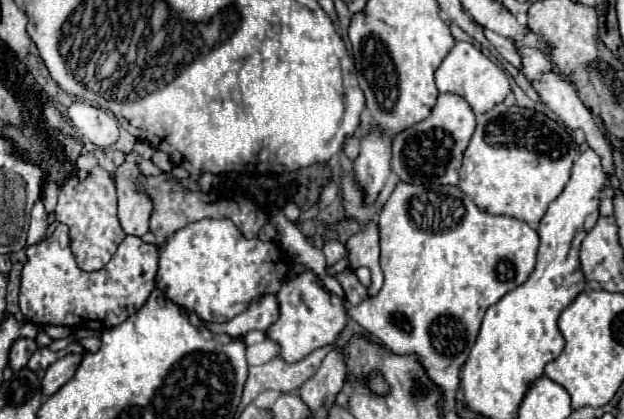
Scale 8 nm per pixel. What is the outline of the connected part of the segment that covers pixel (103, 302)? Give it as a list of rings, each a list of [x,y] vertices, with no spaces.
[[[58,224],[52,234],[48,234],[42,242],[34,246],[26,246],[26,262],[22,268],[22,284],[20,284],[20,310],[28,322],[34,326],[80,326],[86,330],[104,332],[108,328],[120,326],[132,314],[136,314],[144,302],[148,300],[150,292],[154,290],[154,276],[156,276],[156,246],[144,244],[136,236],[126,236],[108,266],[100,272],[84,272],[76,266],[76,260],[70,252],[70,236],[68,226]]]

